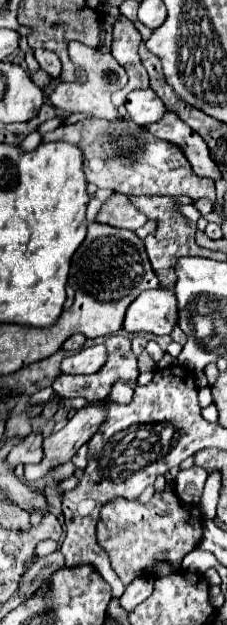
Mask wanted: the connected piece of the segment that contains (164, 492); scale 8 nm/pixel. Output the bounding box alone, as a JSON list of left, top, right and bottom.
[99,479,205,585]

